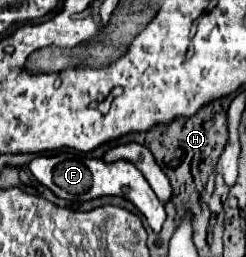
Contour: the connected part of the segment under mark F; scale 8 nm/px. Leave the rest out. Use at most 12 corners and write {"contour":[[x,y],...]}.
{"contour":[[38,155],[32,175],[62,199],[130,199],[160,233],[164,203],[124,159]]}

